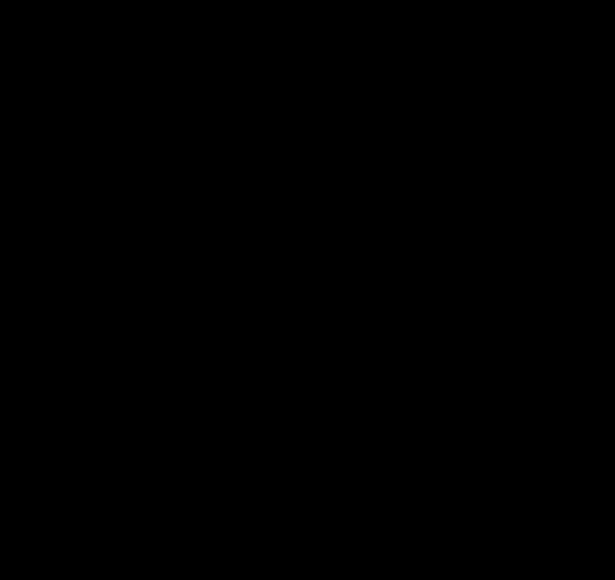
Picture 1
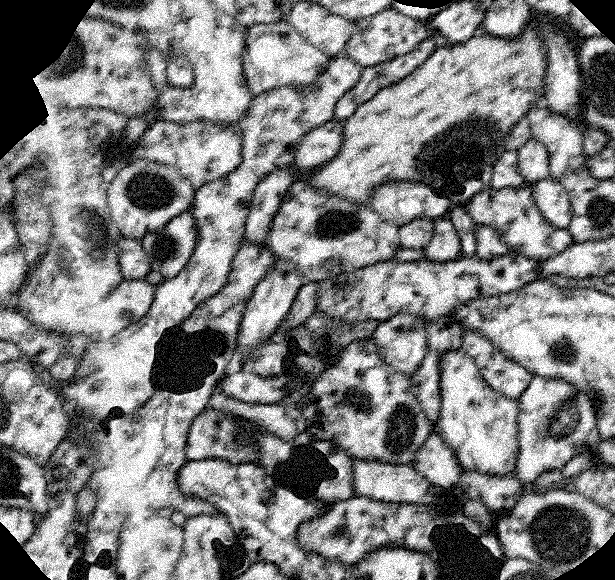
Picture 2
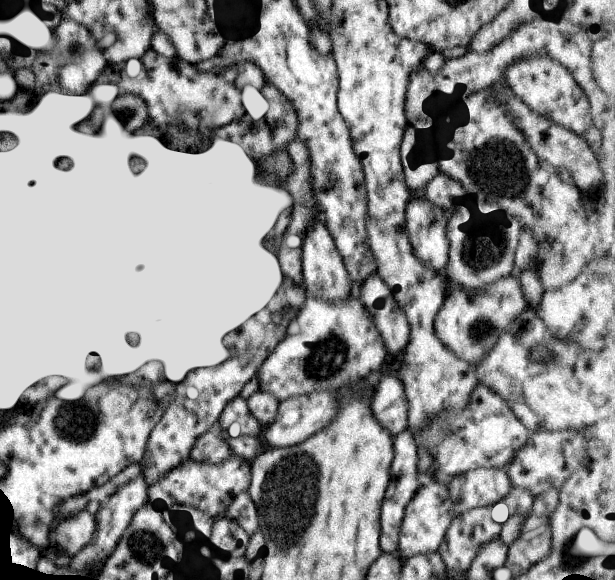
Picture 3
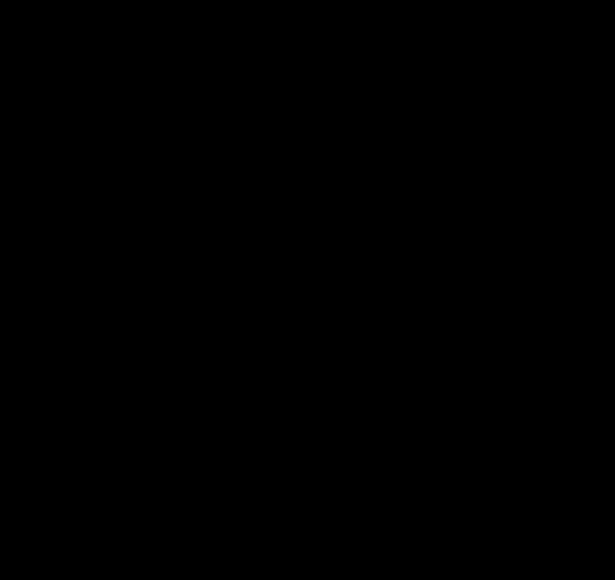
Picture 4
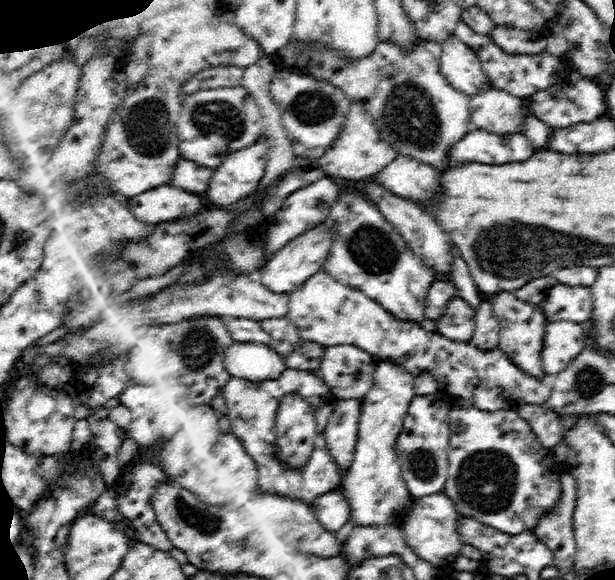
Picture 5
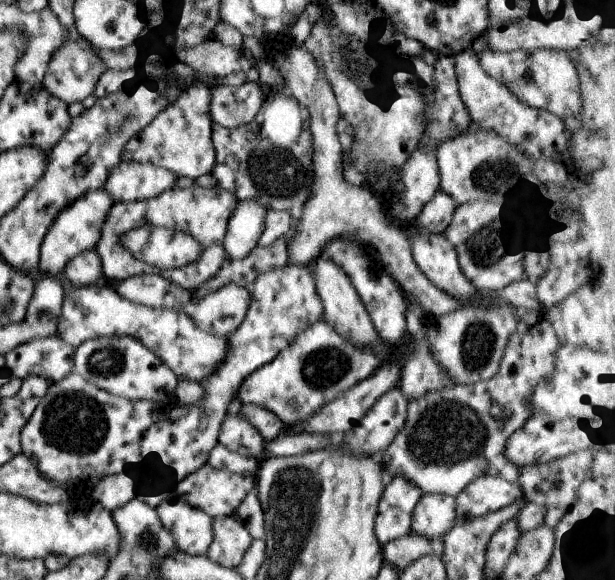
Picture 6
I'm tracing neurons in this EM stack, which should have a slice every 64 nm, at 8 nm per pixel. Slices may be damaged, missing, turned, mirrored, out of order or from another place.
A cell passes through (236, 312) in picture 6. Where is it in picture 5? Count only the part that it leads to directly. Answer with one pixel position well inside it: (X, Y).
(348, 371)

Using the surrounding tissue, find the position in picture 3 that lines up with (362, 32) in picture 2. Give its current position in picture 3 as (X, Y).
(442, 509)

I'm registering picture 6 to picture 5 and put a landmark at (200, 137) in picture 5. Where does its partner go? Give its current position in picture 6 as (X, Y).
(476, 223)

